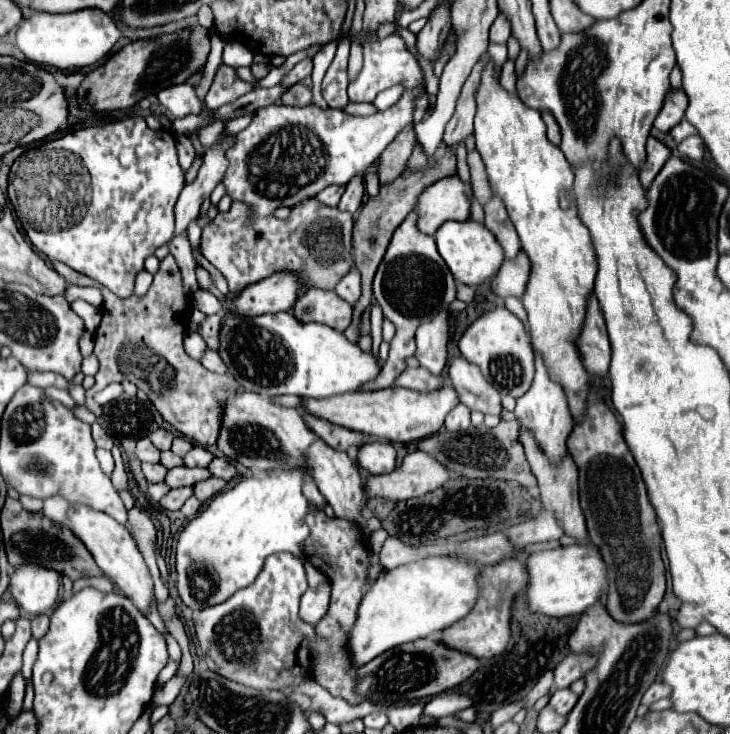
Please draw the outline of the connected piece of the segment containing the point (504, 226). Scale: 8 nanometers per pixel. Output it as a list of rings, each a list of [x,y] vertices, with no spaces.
[[[493,195],[487,203],[485,203],[485,227],[497,237],[497,241],[501,243],[501,247],[505,249],[505,257],[513,259],[513,255],[517,255],[521,251],[519,245],[519,237],[517,231],[507,215],[507,209],[503,205],[503,201]]]

